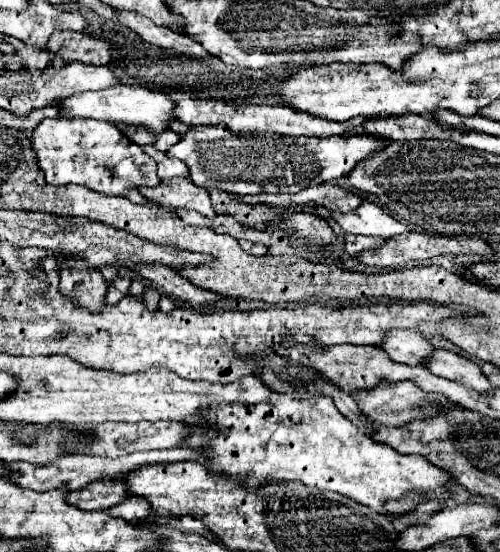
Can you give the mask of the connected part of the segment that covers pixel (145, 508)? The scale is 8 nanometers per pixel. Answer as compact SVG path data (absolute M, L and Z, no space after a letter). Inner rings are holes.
M131 496L127 502L123 504L117 504L115 508L109 508L107 514L115 516L115 518L121 518L121 520L131 520L131 522L143 522L147 520L147 516L151 514L151 506L145 498L141 496Z

